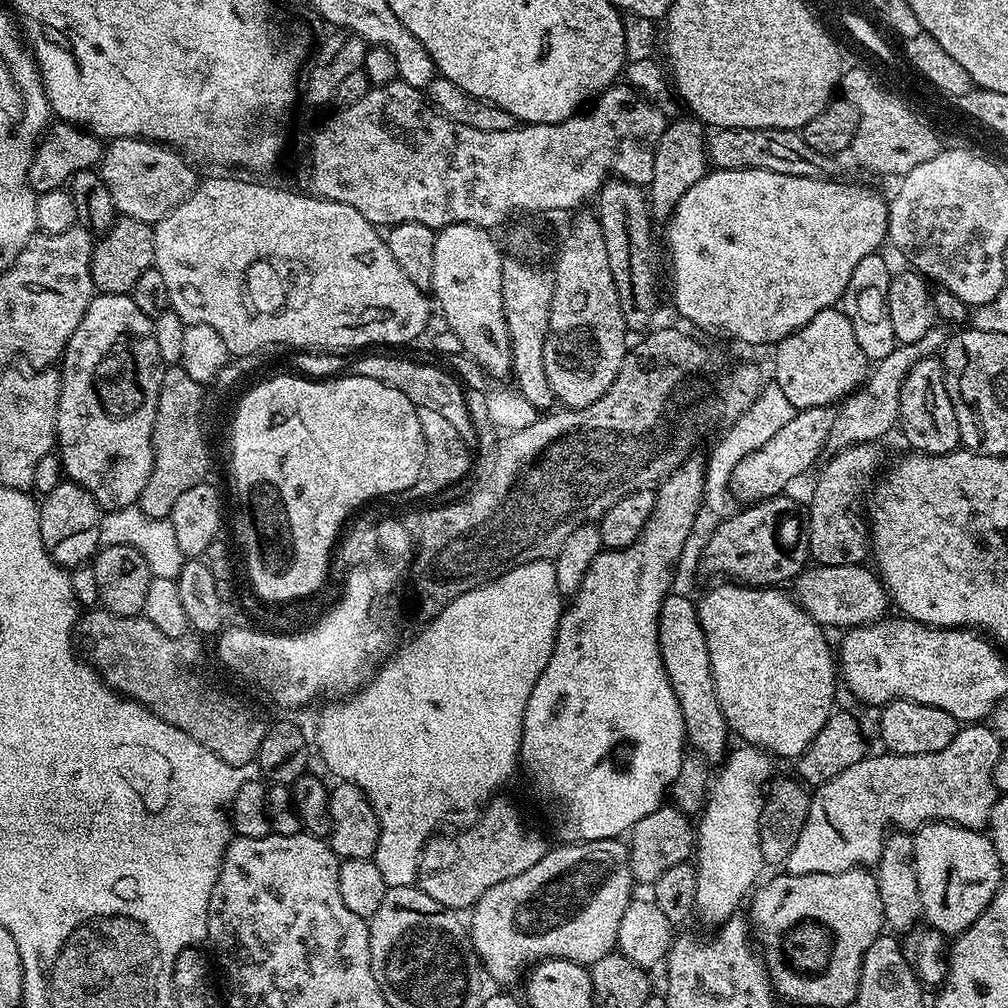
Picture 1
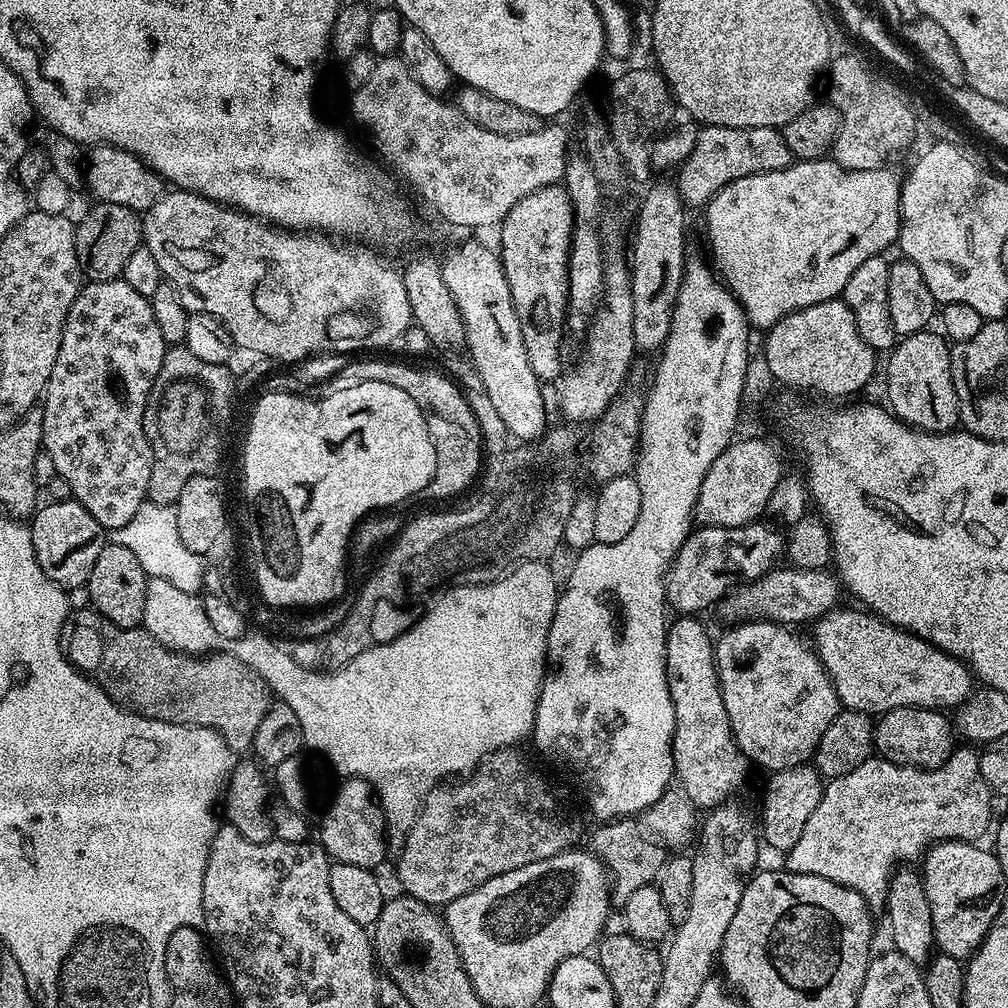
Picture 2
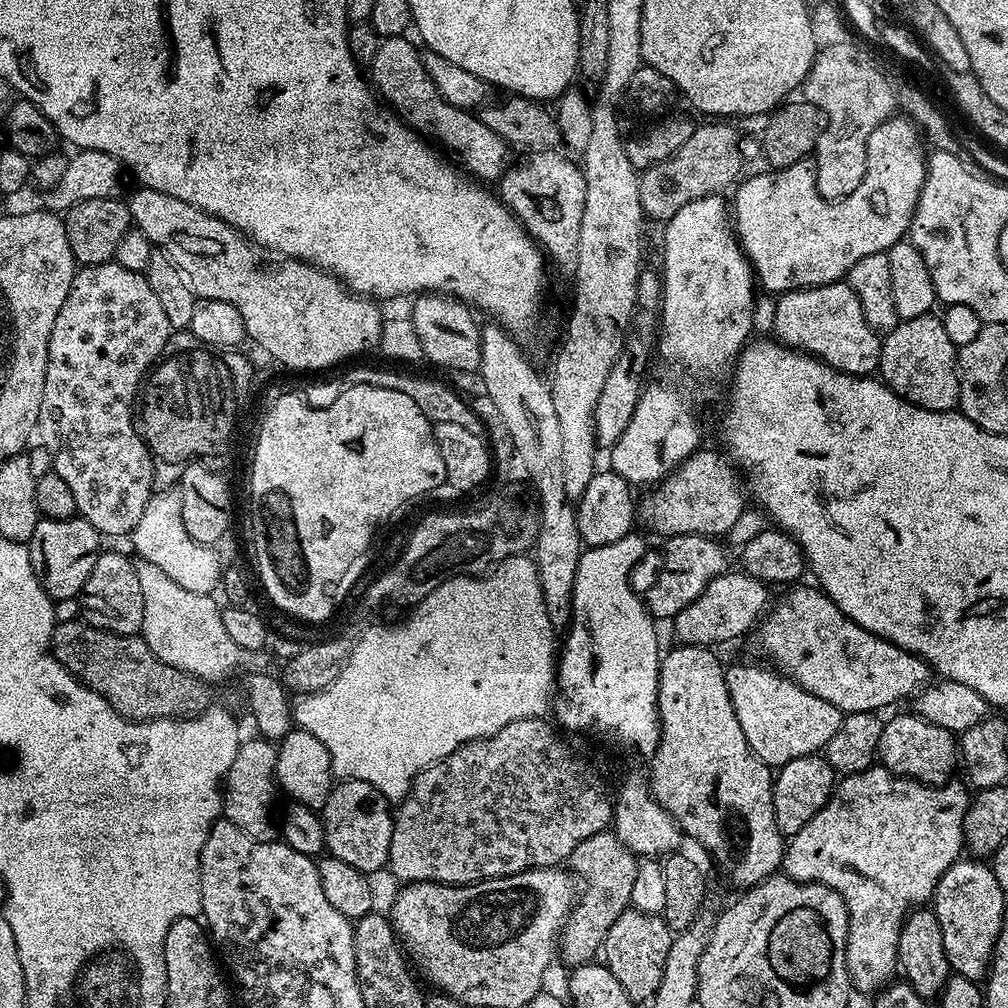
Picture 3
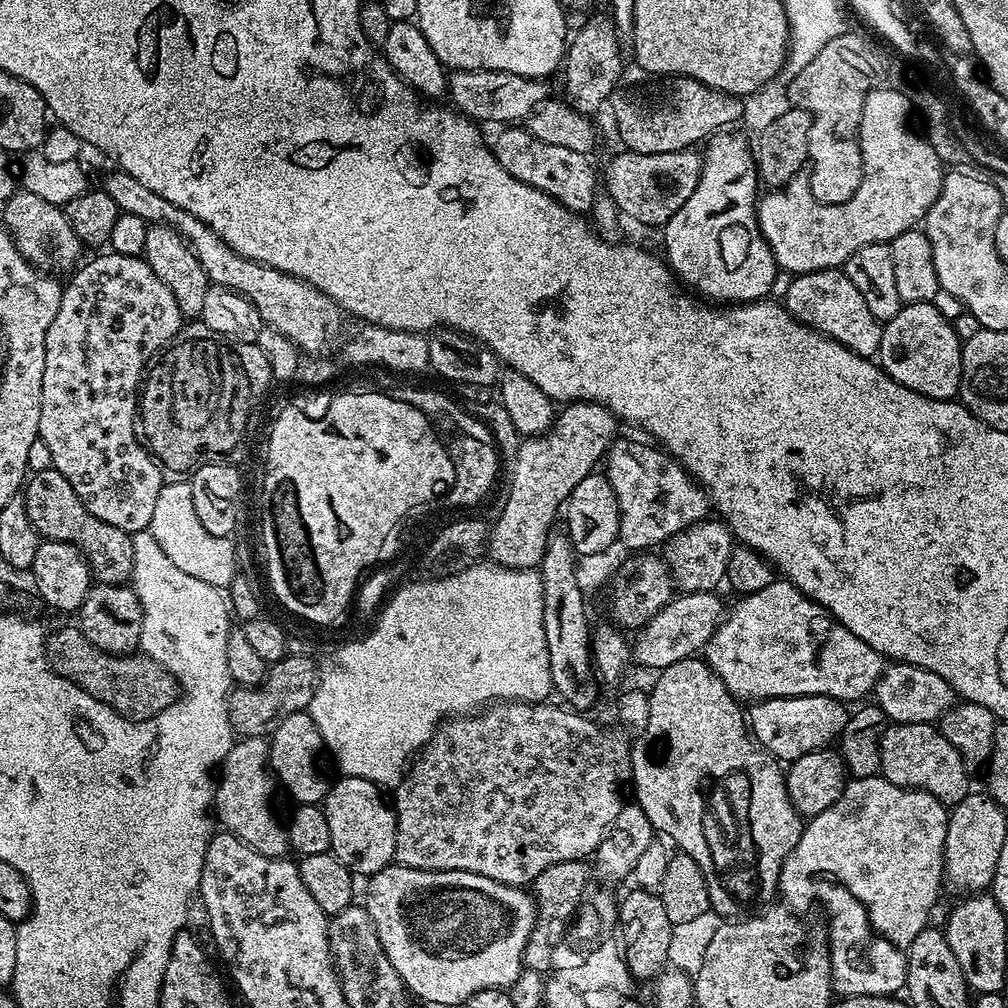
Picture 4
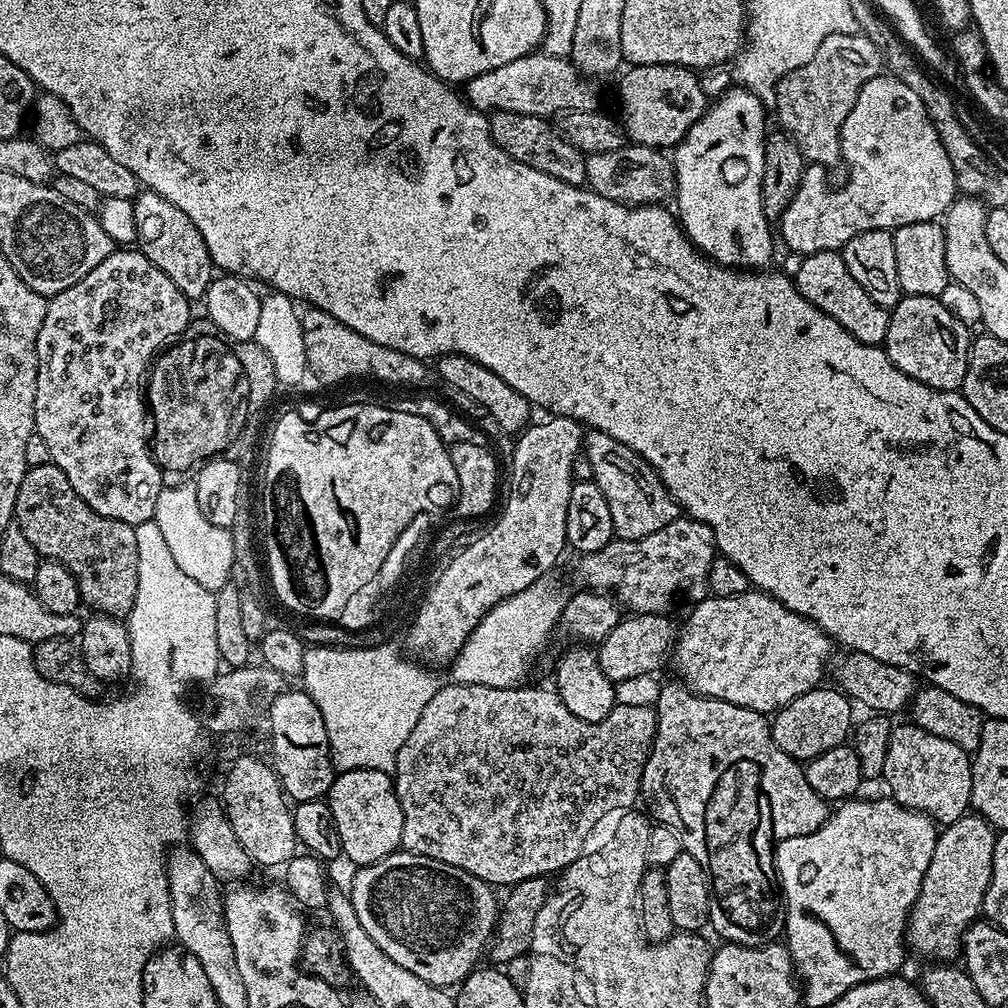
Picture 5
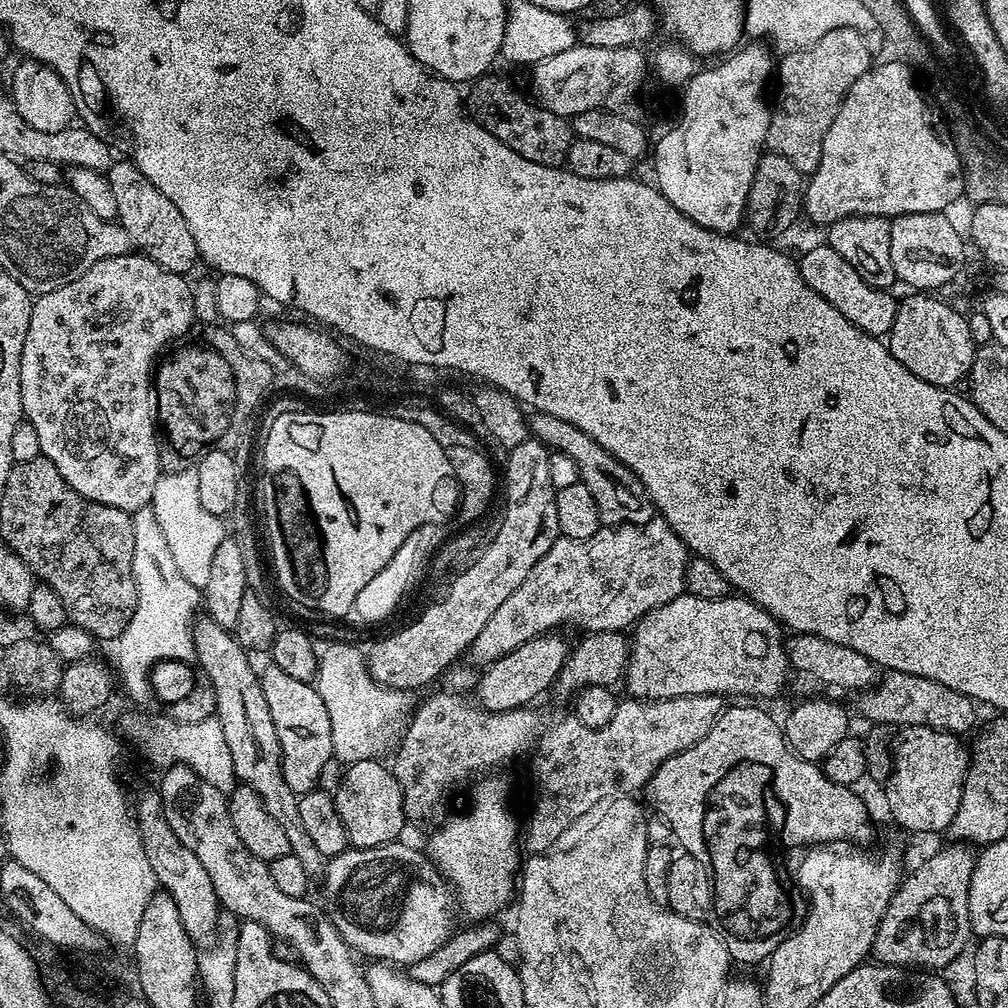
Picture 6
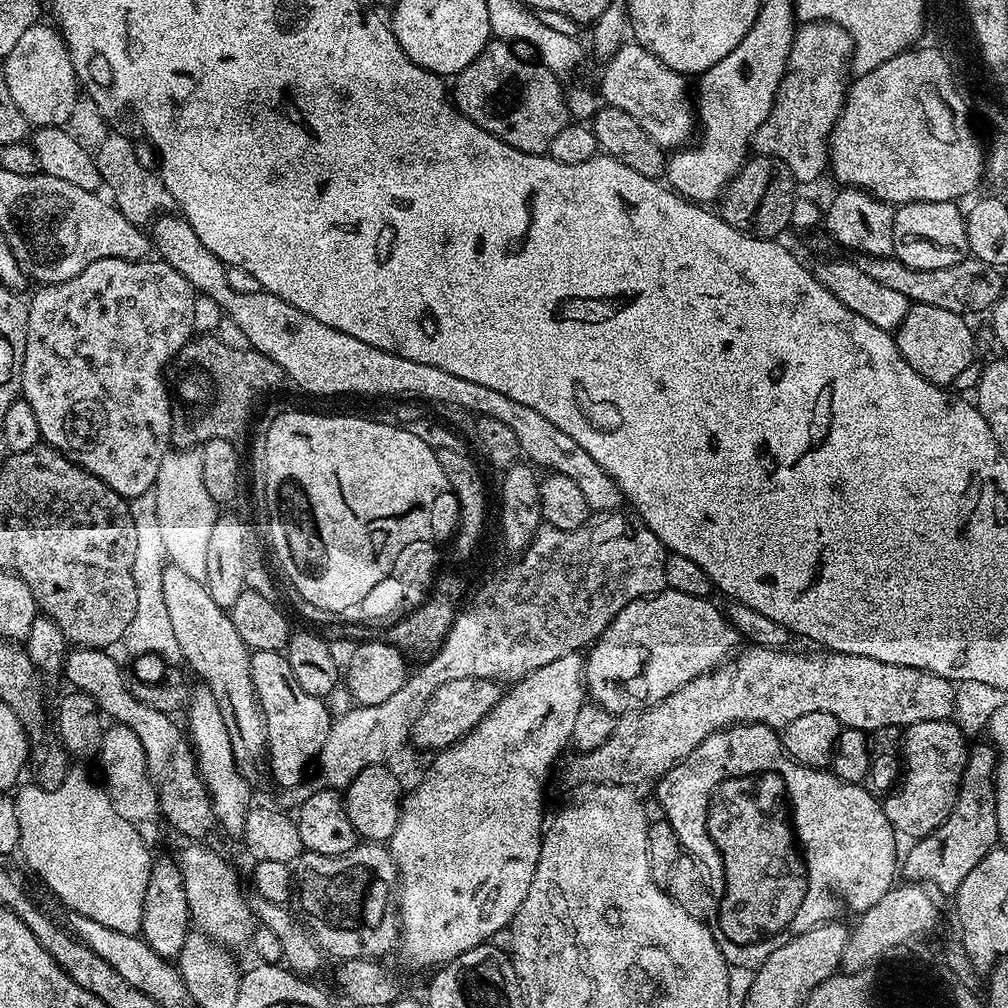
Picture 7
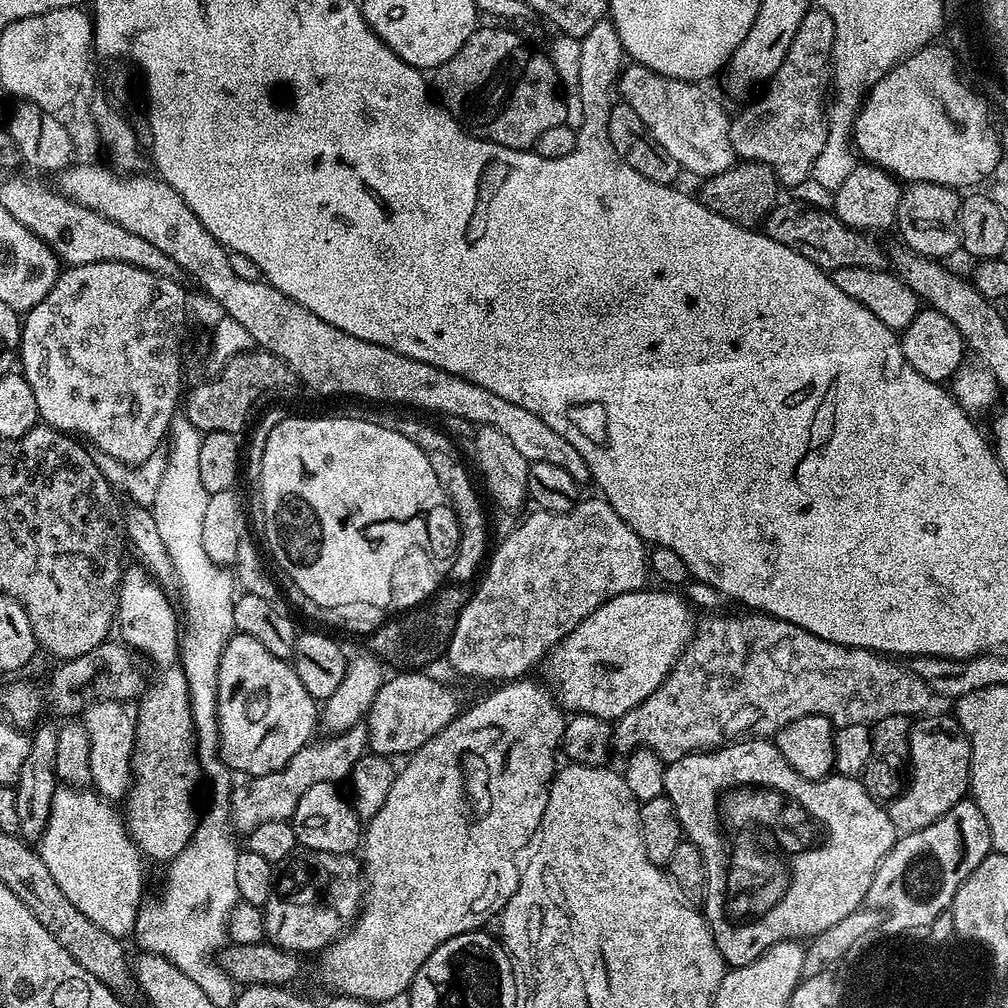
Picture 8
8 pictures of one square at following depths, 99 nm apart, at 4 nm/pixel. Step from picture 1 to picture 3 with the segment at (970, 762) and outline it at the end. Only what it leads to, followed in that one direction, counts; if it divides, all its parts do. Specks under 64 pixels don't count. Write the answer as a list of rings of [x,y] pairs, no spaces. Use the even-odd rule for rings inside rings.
[[[883,766],[867,768],[858,774],[843,777],[837,783],[835,793],[832,799],[826,802],[826,806],[822,810],[818,810],[818,814],[814,814],[814,818],[810,818],[810,822],[806,822],[806,826],[802,826],[802,830],[798,830],[798,834],[787,841],[782,865],[783,875],[788,876],[791,880],[800,880],[803,884],[824,884],[826,887],[834,889],[846,902],[848,907],[846,960],[848,972],[852,975],[852,983],[859,991],[861,988],[864,992],[873,991],[872,993],[875,993],[877,990],[883,989],[893,979],[892,971],[897,971],[898,968],[896,955],[898,954],[898,938],[904,925],[904,917],[912,911],[914,906],[927,905],[935,897],[936,887],[942,874],[946,874],[948,867],[961,859],[962,853],[965,851],[964,819],[968,813],[970,792],[963,783],[961,783],[962,785],[956,783],[949,782],[943,786],[920,784],[916,780],[909,780],[907,776],[895,776],[893,772]]]

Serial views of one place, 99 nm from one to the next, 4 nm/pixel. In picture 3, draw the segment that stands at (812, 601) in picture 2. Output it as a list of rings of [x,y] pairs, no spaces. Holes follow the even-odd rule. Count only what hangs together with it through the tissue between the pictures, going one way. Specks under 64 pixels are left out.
[[[729,570],[714,578],[702,590],[702,594],[682,614],[671,621],[670,627],[676,631],[681,645],[699,644],[701,646],[717,646],[727,640],[736,640],[757,627],[758,621],[765,615],[768,604],[769,585],[758,578],[748,576],[742,570]]]

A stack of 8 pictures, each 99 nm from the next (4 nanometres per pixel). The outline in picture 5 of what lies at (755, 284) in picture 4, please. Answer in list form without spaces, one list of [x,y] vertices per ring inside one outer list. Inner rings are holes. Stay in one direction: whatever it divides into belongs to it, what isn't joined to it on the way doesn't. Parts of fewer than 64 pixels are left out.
[[[732,86],[729,92],[724,92],[716,101],[714,99],[707,105],[704,113],[696,124],[690,126],[689,132],[680,140],[679,144],[671,149],[672,173],[676,176],[676,191],[674,193],[675,215],[680,221],[680,227],[687,234],[689,242],[703,252],[705,256],[723,264],[726,268],[738,268],[741,270],[764,270],[769,267],[772,260],[772,236],[774,240],[773,225],[766,218],[762,210],[762,174],[764,173],[764,141],[766,139],[766,127],[764,128],[764,111],[766,105],[753,92],[747,88]]]

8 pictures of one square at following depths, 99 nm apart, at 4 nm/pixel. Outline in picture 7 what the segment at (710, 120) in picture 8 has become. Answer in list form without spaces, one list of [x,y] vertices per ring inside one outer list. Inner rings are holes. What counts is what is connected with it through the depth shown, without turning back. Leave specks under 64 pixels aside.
[[[635,42],[621,46],[601,68],[604,69],[600,72],[599,99],[605,105],[626,110],[626,114],[630,114],[630,118],[634,118],[634,122],[638,122],[638,126],[642,126],[642,130],[646,130],[646,134],[650,134],[650,138],[654,138],[654,142],[658,142],[660,148],[679,150],[693,139],[698,128],[698,112],[694,107],[693,93],[692,96],[688,93],[689,81],[681,72],[670,70],[670,66],[666,66],[657,56],[650,54],[650,50]]]

